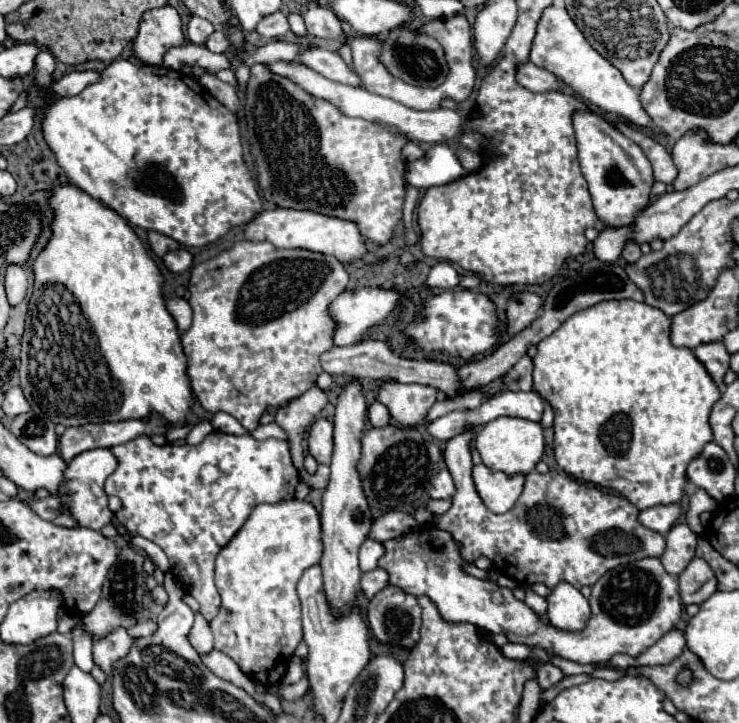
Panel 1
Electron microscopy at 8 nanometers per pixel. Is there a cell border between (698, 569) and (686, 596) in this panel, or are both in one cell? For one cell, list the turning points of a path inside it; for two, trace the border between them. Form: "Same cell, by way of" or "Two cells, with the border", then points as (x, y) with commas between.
Same cell, by way of (689, 575)

